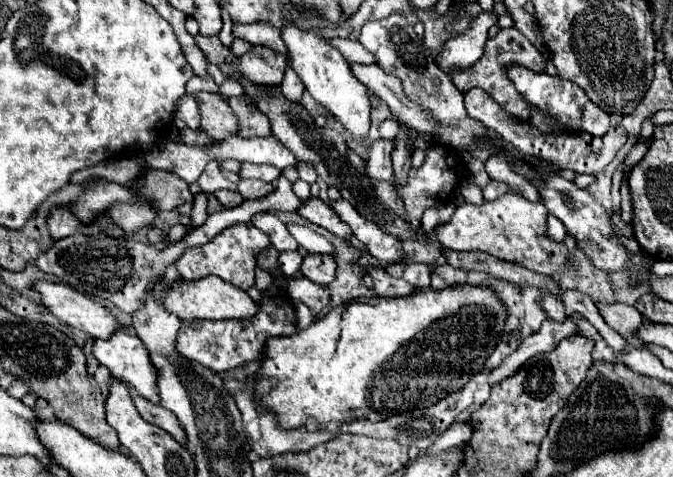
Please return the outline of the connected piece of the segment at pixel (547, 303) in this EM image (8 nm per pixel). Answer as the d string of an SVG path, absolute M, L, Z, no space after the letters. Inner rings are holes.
M547 293L541 299L541 307L543 307L547 319L551 319L551 321L565 321L565 317L567 317L563 303L555 295L551 295L551 293Z

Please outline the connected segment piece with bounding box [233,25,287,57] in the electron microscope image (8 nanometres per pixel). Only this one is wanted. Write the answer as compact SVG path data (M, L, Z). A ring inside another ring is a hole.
M233 25L233 37L245 39L251 45L265 45L271 47L287 57L287 47L283 45L281 31L271 29L271 25Z

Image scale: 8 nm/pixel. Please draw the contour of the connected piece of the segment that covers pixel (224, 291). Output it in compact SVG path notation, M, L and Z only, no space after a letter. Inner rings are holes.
M203 277L199 281L177 281L167 293L163 293L163 283L155 287L157 299L165 305L167 311L175 313L181 321L195 319L249 319L259 311L259 303L253 301L243 289L219 281L219 277Z

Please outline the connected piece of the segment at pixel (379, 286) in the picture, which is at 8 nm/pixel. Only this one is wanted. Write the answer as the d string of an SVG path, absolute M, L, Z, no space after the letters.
M373 267L369 271L369 275L375 281L375 293L381 297L405 297L417 291L415 285L409 285L403 279L393 279L391 275L387 275L387 271L383 267Z

